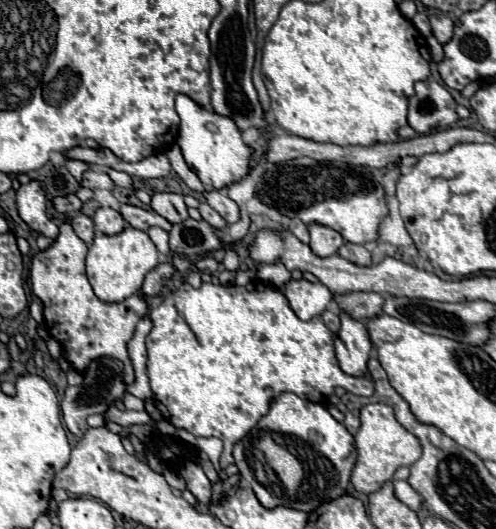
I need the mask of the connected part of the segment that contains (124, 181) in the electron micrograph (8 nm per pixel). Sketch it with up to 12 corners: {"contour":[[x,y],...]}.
{"contour":[[110,169],[116,185],[134,191],[132,177]]}

